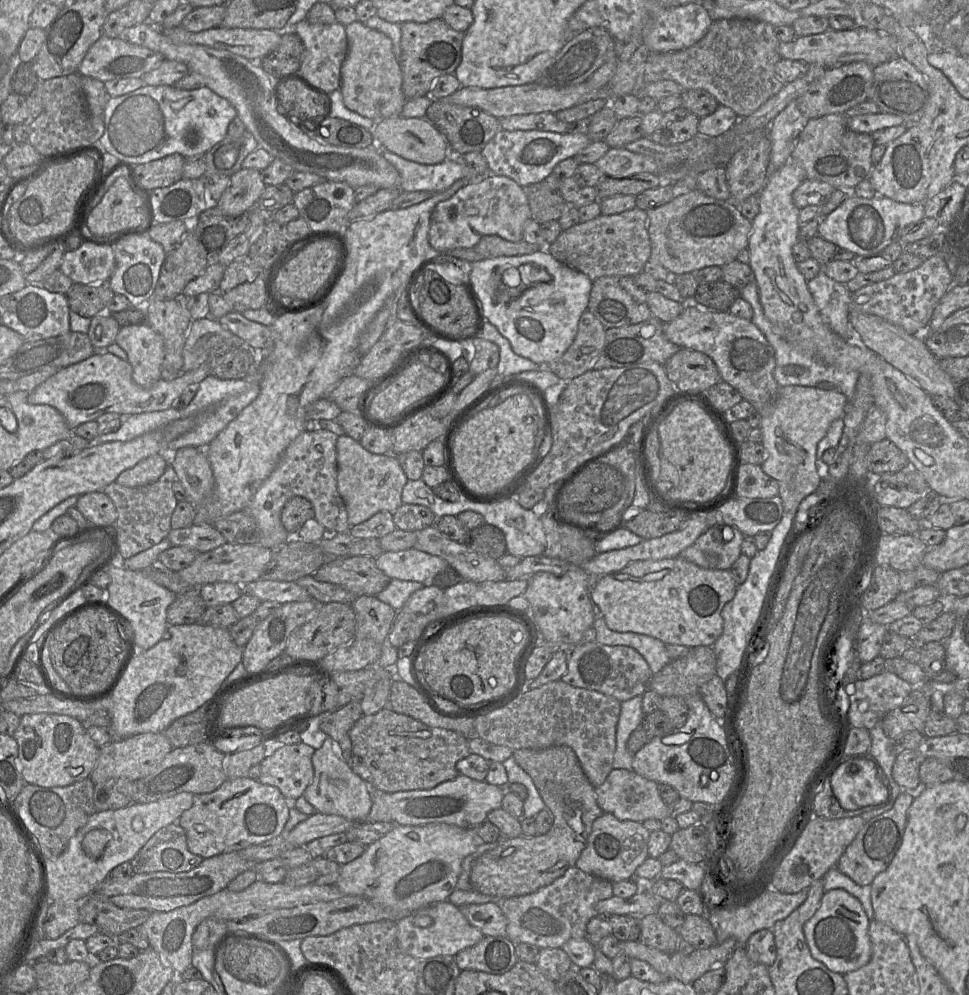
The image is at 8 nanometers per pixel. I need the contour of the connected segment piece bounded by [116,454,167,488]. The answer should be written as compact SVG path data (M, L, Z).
M155 454L121 472L116 482L131 488L147 485L157 481L164 473L166 466L165 457Z

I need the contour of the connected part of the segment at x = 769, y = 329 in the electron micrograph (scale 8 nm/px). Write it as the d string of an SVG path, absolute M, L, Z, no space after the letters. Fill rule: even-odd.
M755 281L750 282L739 291L740 296L746 300L753 309L752 322L761 330L774 349L776 359L774 378L779 387L789 385L817 387L818 383L829 383L834 386L834 389L843 393L848 401L853 398L856 383L859 377L858 372L853 370L838 369L830 366L817 357L814 357L812 354L806 353L799 346L786 341L779 334L777 334L772 324L764 314L759 299L759 290Z

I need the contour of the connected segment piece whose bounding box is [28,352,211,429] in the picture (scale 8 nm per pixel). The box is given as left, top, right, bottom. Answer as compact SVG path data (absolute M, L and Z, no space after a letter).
M107 352L59 369L42 384L29 392L31 404L46 404L57 409L64 417L70 429L96 420L108 412L120 415L164 411L172 407L174 401L191 384L198 384L211 374L210 354L208 360L198 368L185 372L174 380L159 379L150 387L136 384L132 378L133 368L128 361Z

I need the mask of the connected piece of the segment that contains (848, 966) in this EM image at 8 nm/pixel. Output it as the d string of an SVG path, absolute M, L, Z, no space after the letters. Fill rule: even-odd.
M834 888L824 893L819 909L804 924L803 932L812 956L829 970L845 974L870 960L869 924L861 902L846 890Z

